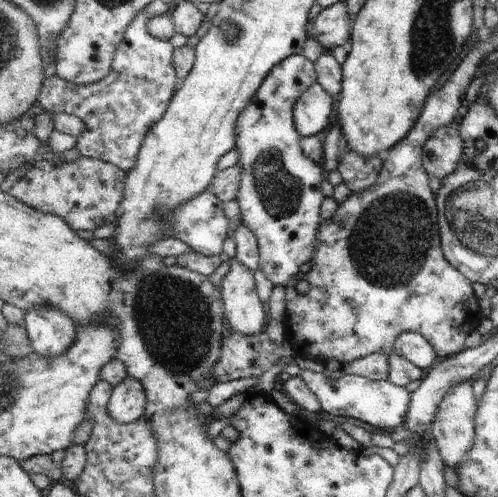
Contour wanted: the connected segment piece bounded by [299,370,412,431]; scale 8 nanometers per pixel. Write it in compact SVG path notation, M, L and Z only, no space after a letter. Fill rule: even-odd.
M303 370L299 377L305 385L318 397L322 410L333 415L354 418L369 424L378 430L398 430L406 424L412 393L407 388L399 387L390 381L373 381L358 375L343 375L331 380L325 374Z

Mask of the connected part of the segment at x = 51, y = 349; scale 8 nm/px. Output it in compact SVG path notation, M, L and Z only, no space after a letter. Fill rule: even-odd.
M36 307L26 313L25 321L34 353L44 358L65 355L78 338L79 326L54 307Z

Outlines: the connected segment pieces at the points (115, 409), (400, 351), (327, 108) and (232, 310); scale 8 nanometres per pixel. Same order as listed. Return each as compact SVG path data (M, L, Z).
M128 377L122 384L113 388L108 413L115 423L133 423L145 415L146 405L146 393L142 383Z
M404 333L396 341L394 353L406 357L423 370L431 370L440 360L433 346L418 333Z
M316 81L294 105L294 124L295 129L301 138L313 137L319 134L321 130L328 130L331 124L331 118L335 114L336 99L331 97L321 84Z
M235 258L221 283L226 305L226 319L231 331L242 336L255 337L267 327L267 314L258 296L254 272Z

